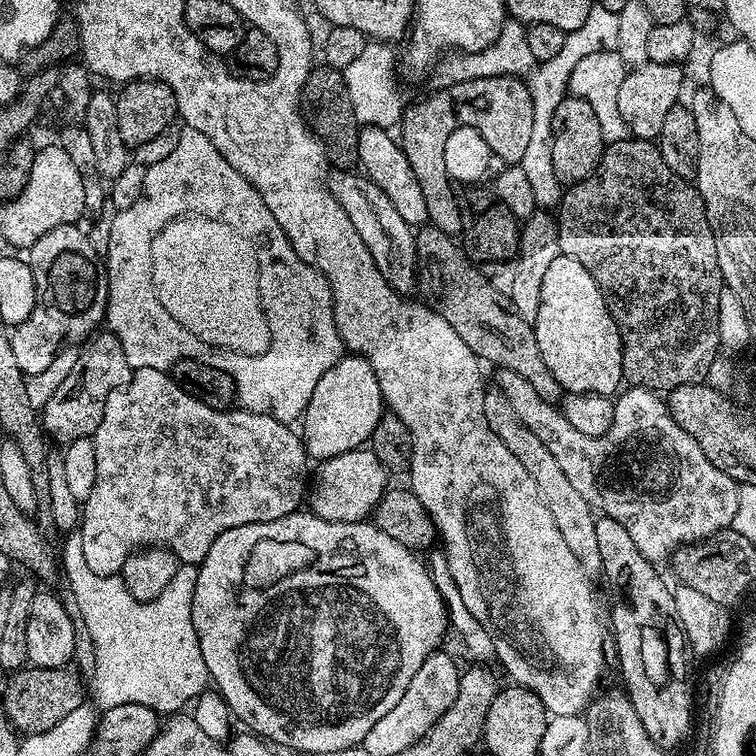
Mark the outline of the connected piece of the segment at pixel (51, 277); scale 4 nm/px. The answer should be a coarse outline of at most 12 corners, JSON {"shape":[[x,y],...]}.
{"shape":[[76,224],[27,249],[36,305],[11,329],[25,377],[105,323],[108,273]]}

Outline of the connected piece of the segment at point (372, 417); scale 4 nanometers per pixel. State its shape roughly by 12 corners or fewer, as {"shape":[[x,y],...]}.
{"shape":[[345,354],[314,386],[304,448],[367,445],[386,405],[370,362]]}

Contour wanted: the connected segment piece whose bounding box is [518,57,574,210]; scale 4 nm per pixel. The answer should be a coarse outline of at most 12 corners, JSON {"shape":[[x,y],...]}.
{"shape":[[545,60],[526,80],[534,130],[518,167],[537,205],[559,205],[562,185],[550,158],[552,119],[569,95],[573,64]]}

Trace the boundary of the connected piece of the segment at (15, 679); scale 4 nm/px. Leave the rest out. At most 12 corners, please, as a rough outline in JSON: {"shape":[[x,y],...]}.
{"shape":[[26,666],[2,710],[19,733],[42,733],[83,707],[83,675]]}

